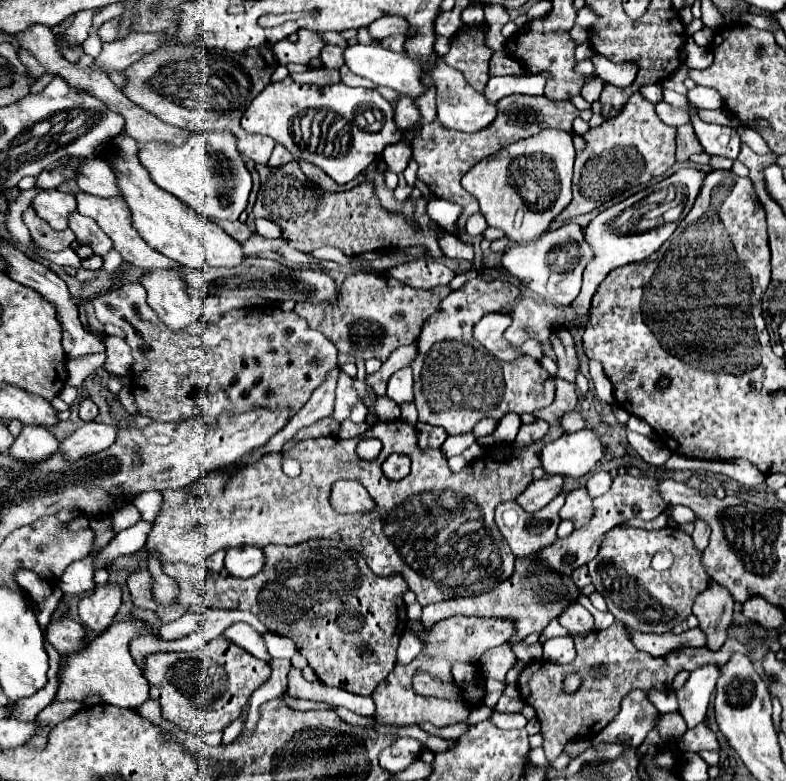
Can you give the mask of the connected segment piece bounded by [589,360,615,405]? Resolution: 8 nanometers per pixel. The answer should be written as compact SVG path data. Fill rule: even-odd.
M590 360L589 372L594 383L595 393L598 398L610 405L613 404L615 402L613 387L611 382L605 376L601 363L596 360Z

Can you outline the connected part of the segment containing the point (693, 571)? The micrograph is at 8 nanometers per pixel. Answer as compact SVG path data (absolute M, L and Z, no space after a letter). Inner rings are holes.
M615 527L607 533L607 539L603 539L599 555L589 563L589 575L615 619L637 631L661 633L661 627L671 631L683 623L691 615L695 597L713 581L701 563L701 555L693 537L679 527L665 527L661 531ZM661 547L667 547L675 555L675 563L667 571L655 571L651 567L651 559Z

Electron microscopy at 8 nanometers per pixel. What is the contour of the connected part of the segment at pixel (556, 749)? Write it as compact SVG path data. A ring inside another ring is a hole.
M613 623L605 631L595 631L591 635L575 639L577 645L577 657L569 665L527 665L517 679L519 693L523 695L525 703L529 703L537 719L541 723L541 735L543 735L543 751L549 761L555 761L559 753L565 749L565 745L573 739L593 739L621 709L621 699L633 691L671 691L673 677L679 671L693 671L697 667L703 667L703 663L727 663L733 653L745 653L751 655L753 649L749 647L747 639L737 639L735 635L725 641L725 645L719 651L709 651L707 647L699 649L689 649L683 647L683 651L673 651L671 655L665 657L651 657L643 651L635 651L631 647L631 639L623 635L623 625ZM599 667L603 669L603 675L595 679L583 679L583 685L577 693L567 695L561 691L561 681L567 673L579 671L583 677L587 677L589 669Z

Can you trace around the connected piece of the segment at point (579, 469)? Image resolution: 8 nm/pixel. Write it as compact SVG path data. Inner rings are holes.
M593 429L563 435L543 447L541 463L549 475L583 477L607 457L607 445Z

